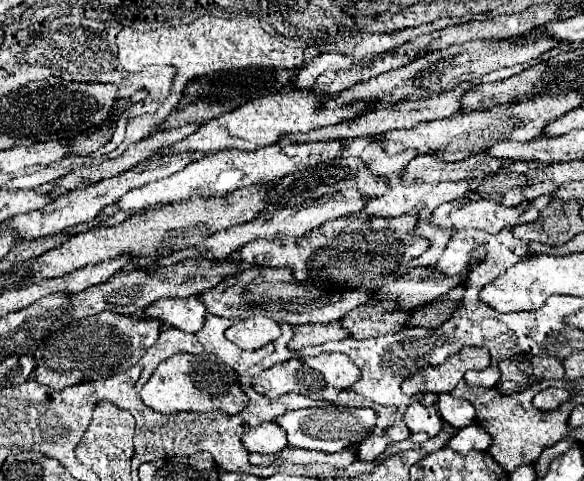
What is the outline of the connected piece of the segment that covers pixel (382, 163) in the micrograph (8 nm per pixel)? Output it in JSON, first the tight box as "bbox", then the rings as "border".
{"bbox":[361,144,417,180],"border":[[[369,144],[361,152],[361,160],[369,168],[369,172],[373,176],[377,176],[377,178],[389,178],[389,180],[397,180],[401,176],[401,170],[415,156],[417,154],[413,150],[403,150],[403,152],[395,154],[395,156],[389,156],[377,144]]]}

